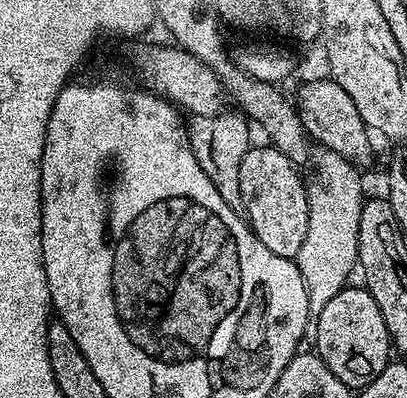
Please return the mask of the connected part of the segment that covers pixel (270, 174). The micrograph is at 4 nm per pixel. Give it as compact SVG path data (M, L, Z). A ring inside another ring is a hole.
M271 144L253 145L252 149L242 156L242 172L238 172L238 184L242 192L244 214L252 231L274 252L274 256L286 256L295 259L298 248L302 248L302 240L306 240L308 231L308 187L305 179L300 179L301 171L285 154L278 152Z

